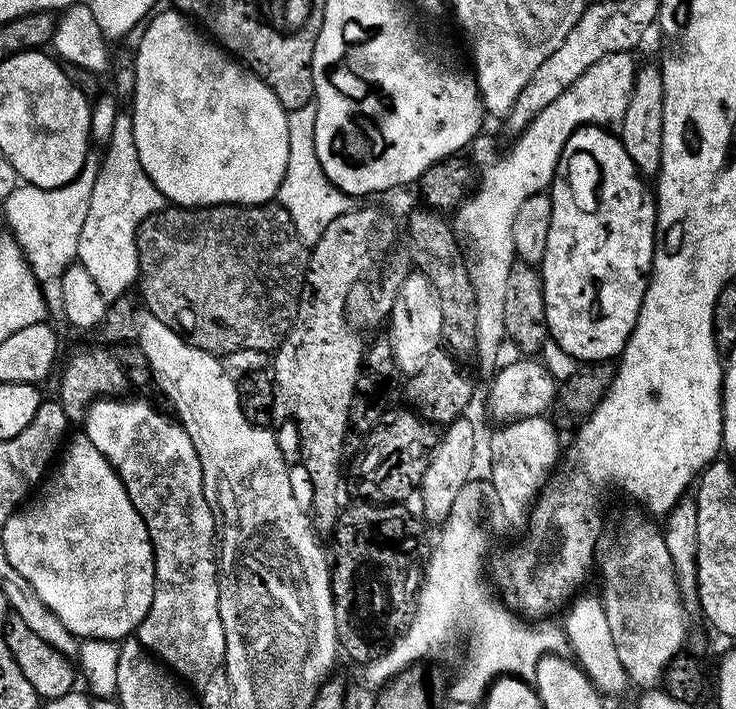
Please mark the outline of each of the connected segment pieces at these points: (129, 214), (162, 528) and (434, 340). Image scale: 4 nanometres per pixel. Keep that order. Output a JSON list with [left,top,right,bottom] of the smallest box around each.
[[76,115,166,302],[82,398,226,686],[386,270,444,374]]

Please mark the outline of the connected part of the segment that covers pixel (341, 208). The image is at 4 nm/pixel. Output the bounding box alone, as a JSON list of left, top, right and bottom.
[278,103,354,246]

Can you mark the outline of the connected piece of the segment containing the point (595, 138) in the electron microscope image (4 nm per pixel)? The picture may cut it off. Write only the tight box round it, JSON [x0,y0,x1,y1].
[540,126,656,362]

